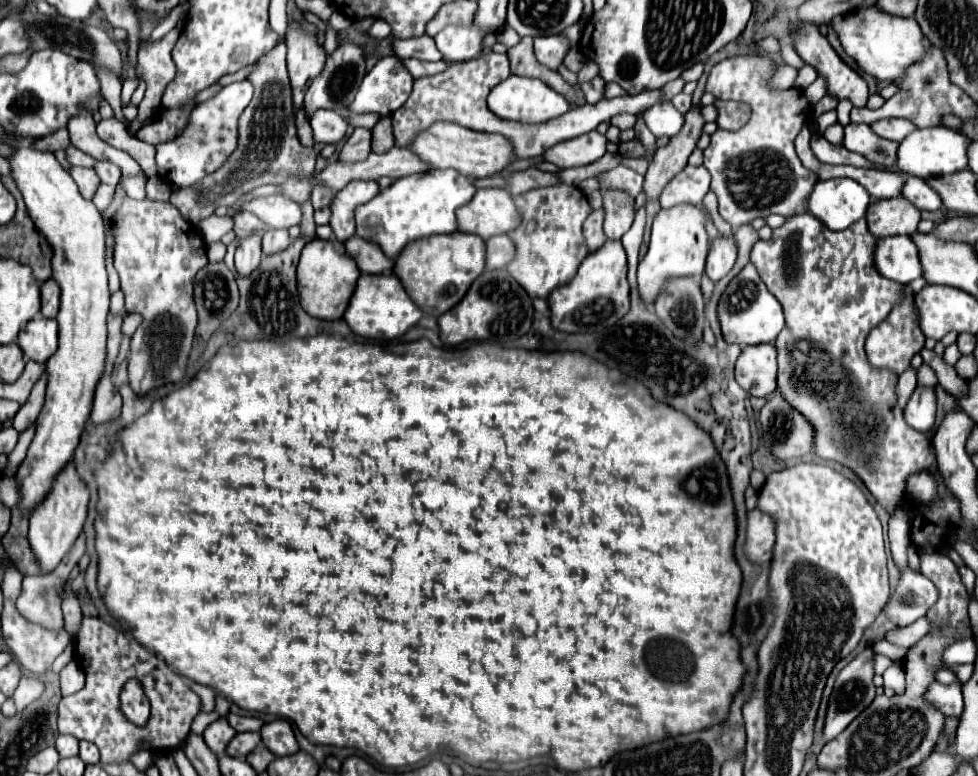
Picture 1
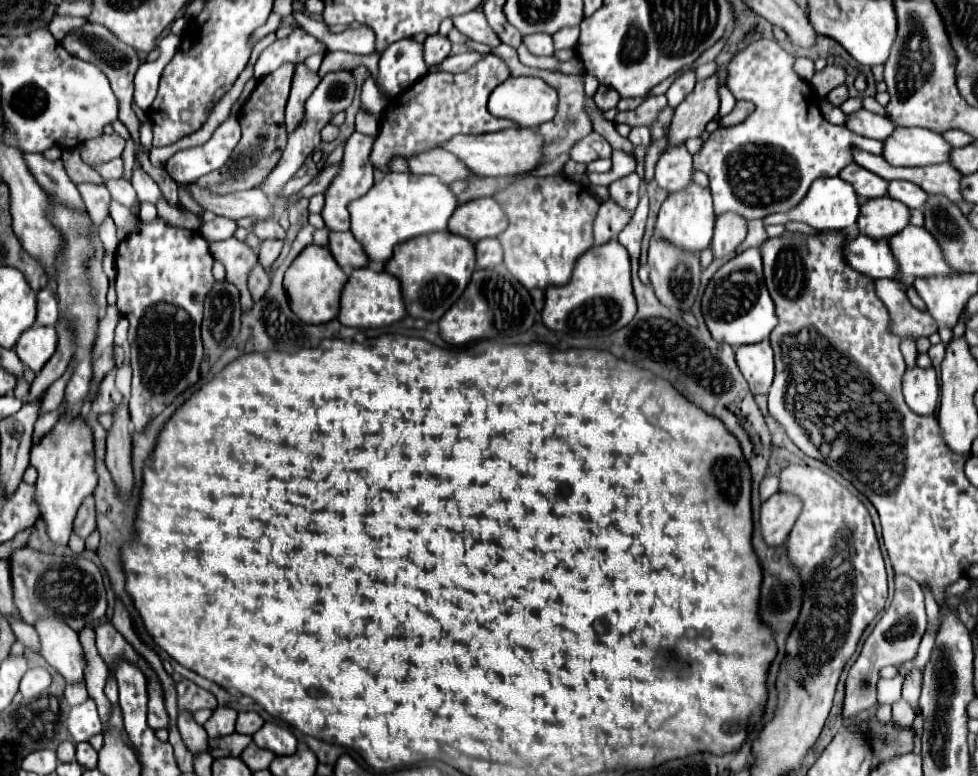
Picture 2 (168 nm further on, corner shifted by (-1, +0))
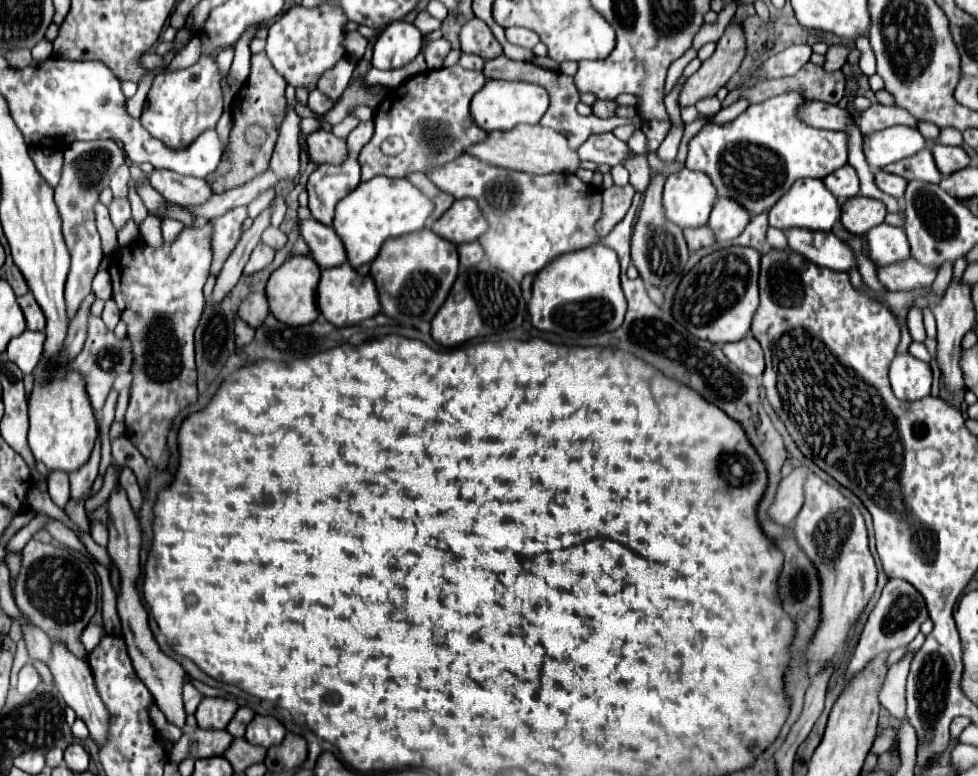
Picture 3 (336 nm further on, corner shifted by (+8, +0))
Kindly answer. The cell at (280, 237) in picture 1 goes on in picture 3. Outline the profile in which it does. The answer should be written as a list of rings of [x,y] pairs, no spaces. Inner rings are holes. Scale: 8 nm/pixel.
[[[257,244],[255,250],[251,252],[251,258],[249,258],[247,266],[245,266],[245,274],[253,274],[253,272],[263,270],[267,264],[271,264],[273,256],[275,256],[273,248],[269,248],[265,244]]]

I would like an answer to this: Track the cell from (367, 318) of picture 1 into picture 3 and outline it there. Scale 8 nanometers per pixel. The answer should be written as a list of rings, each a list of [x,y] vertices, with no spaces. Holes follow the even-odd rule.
[[[347,262],[343,266],[327,268],[321,272],[321,282],[317,288],[317,306],[319,306],[321,314],[325,316],[325,320],[339,328],[359,324],[361,320],[373,318],[381,312],[381,302],[379,302],[377,286],[375,286],[373,278],[357,274],[357,270]]]

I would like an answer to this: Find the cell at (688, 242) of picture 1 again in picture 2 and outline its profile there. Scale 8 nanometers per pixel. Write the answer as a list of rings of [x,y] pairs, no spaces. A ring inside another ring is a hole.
[[[690,182],[686,190],[680,190],[676,194],[670,194],[664,204],[660,206],[660,214],[656,220],[656,232],[664,236],[668,242],[688,250],[688,252],[700,252],[704,250],[712,240],[714,230],[714,208],[712,208],[712,196],[708,188],[698,186],[696,182]]]

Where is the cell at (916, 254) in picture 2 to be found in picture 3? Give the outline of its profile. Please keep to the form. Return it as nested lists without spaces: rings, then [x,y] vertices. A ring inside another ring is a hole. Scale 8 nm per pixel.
[[[879,224],[875,230],[867,232],[871,260],[879,266],[897,264],[911,258],[909,240],[903,228],[895,228],[889,224]]]

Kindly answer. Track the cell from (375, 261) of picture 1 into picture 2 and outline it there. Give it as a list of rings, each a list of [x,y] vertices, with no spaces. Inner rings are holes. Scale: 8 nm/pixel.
[[[328,232],[328,248],[342,270],[368,266],[368,256],[352,232]]]

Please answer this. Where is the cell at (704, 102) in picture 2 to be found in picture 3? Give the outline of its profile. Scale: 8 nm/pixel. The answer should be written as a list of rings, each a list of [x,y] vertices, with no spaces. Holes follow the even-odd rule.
[[[731,22],[717,42],[715,54],[701,64],[701,68],[685,80],[679,94],[679,108],[695,106],[703,98],[711,98],[737,72],[745,56],[745,38],[739,24]]]

